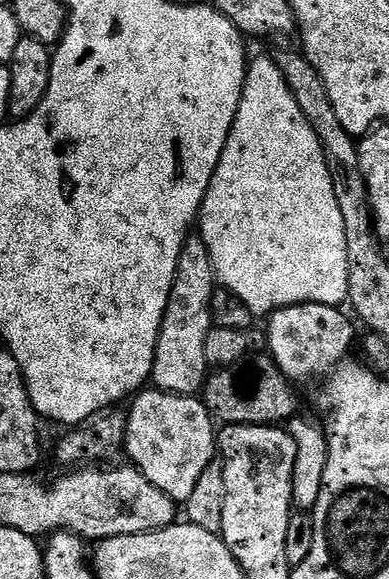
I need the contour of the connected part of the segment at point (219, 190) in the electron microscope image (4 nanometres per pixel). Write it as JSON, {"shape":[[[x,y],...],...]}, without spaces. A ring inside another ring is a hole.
{"shape":[[[272,57],[257,58],[254,62],[252,59],[248,63],[243,92],[239,100],[239,112],[235,116],[235,124],[227,136],[227,144],[219,156],[219,164],[211,176],[207,196],[201,205],[199,237],[207,244],[207,252],[211,252],[214,279],[224,289],[239,296],[239,300],[243,300],[243,304],[247,304],[247,308],[254,316],[261,316],[261,314],[268,316],[279,308],[308,302],[340,307],[349,297],[347,232],[343,228],[343,212],[339,212],[339,204],[335,201],[335,188],[331,185],[331,172],[327,172],[323,144],[319,144],[319,136],[315,136],[315,128],[311,128],[311,124],[307,124],[307,116],[303,116],[303,112],[299,112],[299,104],[295,104],[295,96],[291,96],[291,88],[287,88],[287,80],[283,80],[283,72],[279,72]]]}

